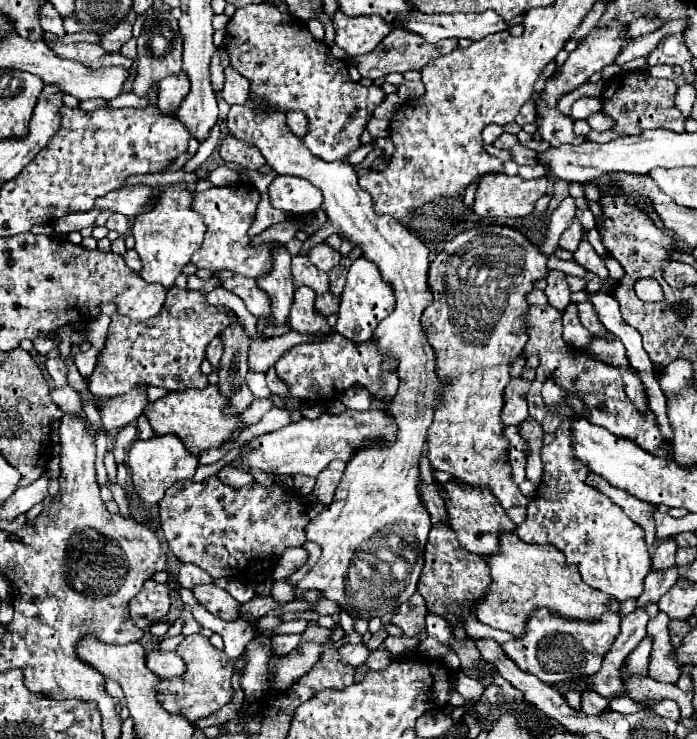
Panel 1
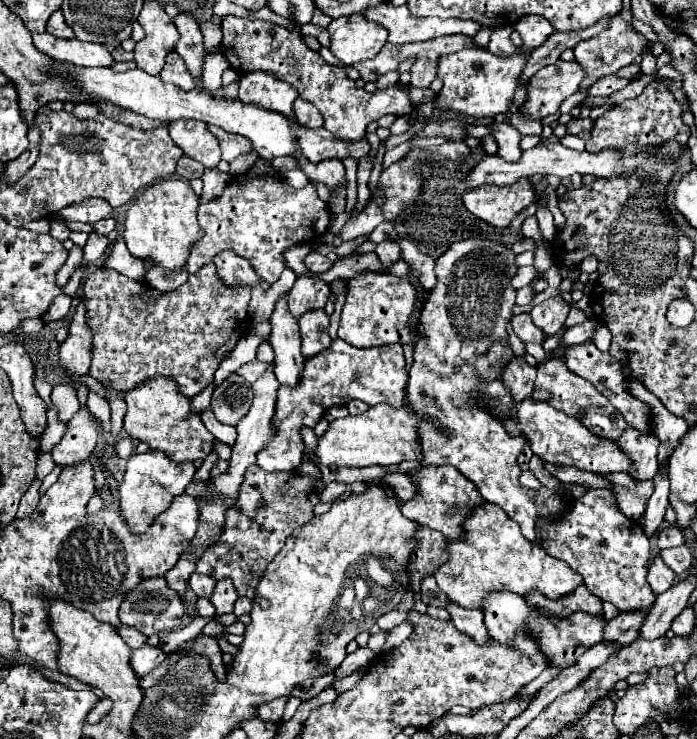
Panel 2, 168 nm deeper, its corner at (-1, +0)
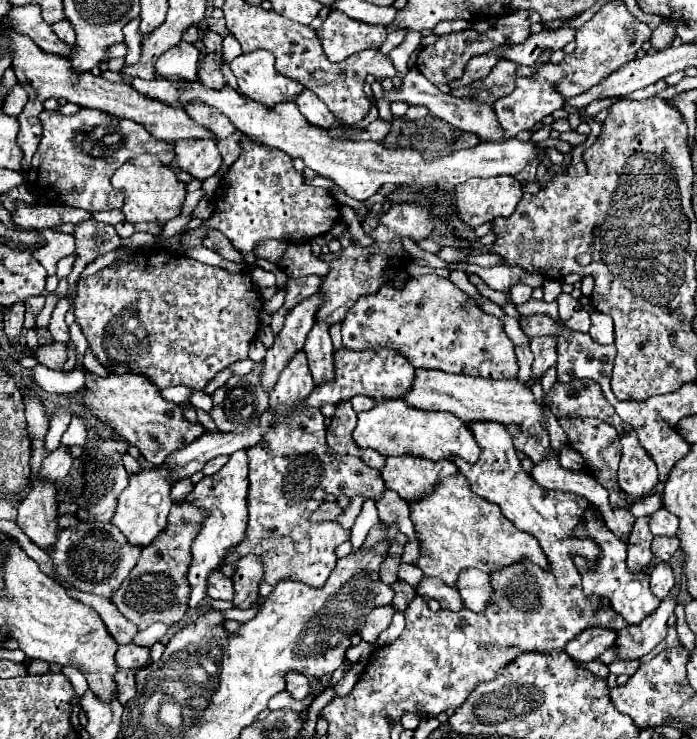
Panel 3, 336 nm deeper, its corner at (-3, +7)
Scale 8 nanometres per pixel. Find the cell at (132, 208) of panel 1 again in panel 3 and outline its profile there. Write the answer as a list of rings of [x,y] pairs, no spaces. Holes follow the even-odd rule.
[[[18,202],[16,212],[12,214],[12,218],[14,218],[18,228],[30,230],[30,228],[58,226],[58,224],[64,224],[64,222],[80,224],[80,220],[88,220],[90,214],[80,210],[80,208],[72,208],[72,206],[60,206],[60,204],[26,206],[26,204]]]

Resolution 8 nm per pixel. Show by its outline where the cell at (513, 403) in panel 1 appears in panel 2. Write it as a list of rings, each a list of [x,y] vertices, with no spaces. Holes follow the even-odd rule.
[[[514,357],[502,375],[502,381],[506,387],[512,391],[514,401],[524,399],[526,395],[532,395],[534,389],[534,379],[536,379],[536,367],[530,367],[522,357]]]

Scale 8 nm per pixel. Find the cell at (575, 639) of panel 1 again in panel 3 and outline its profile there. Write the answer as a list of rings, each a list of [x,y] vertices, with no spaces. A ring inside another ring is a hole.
[[[468,568],[468,570],[460,572],[456,588],[458,588],[464,604],[472,612],[484,612],[484,608],[488,608],[488,600],[492,600],[490,574],[480,572],[476,568]]]

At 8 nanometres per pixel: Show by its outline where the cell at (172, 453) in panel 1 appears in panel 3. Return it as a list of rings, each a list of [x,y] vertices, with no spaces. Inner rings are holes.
[[[168,466],[140,468],[140,472],[130,474],[128,478],[130,478],[130,484],[118,496],[118,506],[116,506],[112,524],[116,524],[124,532],[130,544],[148,546],[160,534],[160,530],[166,528],[166,516],[172,508],[172,498],[170,498],[170,490],[174,486],[172,468]]]

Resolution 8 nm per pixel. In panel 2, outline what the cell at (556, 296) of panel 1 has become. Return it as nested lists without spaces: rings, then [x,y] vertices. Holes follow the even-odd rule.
[[[557,296],[536,305],[530,311],[530,315],[532,315],[532,323],[544,333],[544,339],[548,339],[564,327],[568,311],[570,311],[570,305]]]

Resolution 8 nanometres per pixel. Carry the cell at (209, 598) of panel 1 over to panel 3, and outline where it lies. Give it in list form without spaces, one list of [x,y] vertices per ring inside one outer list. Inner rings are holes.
[[[252,554],[240,558],[236,562],[236,570],[234,570],[234,576],[232,576],[232,584],[236,588],[236,596],[234,596],[234,604],[236,602],[246,602],[246,608],[250,608],[250,596],[252,594],[258,594],[258,584],[262,582],[260,578],[260,560]]]

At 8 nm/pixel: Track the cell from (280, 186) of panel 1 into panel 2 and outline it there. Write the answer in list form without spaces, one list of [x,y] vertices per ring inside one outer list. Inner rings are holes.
[[[258,159],[246,173],[232,179],[234,181],[226,185],[224,193],[218,199],[198,207],[198,223],[204,235],[190,247],[186,271],[196,273],[202,265],[210,263],[218,251],[232,249],[240,257],[248,259],[254,271],[266,283],[274,283],[284,271],[282,253],[288,247],[314,241],[328,231],[328,207],[322,199],[318,199],[312,183],[308,183],[306,189],[290,187],[266,159]]]

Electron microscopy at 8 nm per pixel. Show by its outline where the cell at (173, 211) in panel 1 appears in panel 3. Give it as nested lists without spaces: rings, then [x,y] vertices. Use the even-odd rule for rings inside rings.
[[[142,154],[138,158],[128,160],[122,168],[112,176],[112,186],[124,192],[124,218],[126,222],[158,222],[164,226],[170,218],[178,216],[186,198],[186,184],[178,180],[176,172],[168,166],[152,166],[152,156]]]

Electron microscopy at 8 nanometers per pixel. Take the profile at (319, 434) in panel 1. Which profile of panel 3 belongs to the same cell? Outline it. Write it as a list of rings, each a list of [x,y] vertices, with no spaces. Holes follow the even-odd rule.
[[[402,398],[382,400],[382,402],[376,402],[372,410],[360,412],[352,438],[362,450],[372,448],[386,458],[410,454],[410,456],[420,456],[436,462],[436,460],[450,458],[454,454],[472,464],[480,456],[480,446],[476,444],[472,432],[460,418],[452,416],[450,412],[426,412],[426,410],[412,408]]]

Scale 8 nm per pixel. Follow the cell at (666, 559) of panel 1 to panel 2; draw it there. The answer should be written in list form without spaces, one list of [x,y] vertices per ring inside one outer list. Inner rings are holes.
[[[656,555],[652,565],[650,565],[650,569],[648,569],[648,577],[646,577],[650,587],[652,587],[652,591],[656,595],[664,593],[666,589],[670,589],[674,585],[674,577],[676,577],[674,571],[670,571],[670,567],[666,567],[662,563],[662,559],[658,559],[658,555]]]

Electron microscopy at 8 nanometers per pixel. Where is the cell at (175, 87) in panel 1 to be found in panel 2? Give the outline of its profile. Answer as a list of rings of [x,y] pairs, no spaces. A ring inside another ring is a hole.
[[[176,51],[166,55],[166,63],[160,71],[160,79],[164,79],[166,83],[174,83],[182,89],[190,89],[190,87],[198,85],[198,79],[192,77],[192,73],[186,69],[182,57]]]

